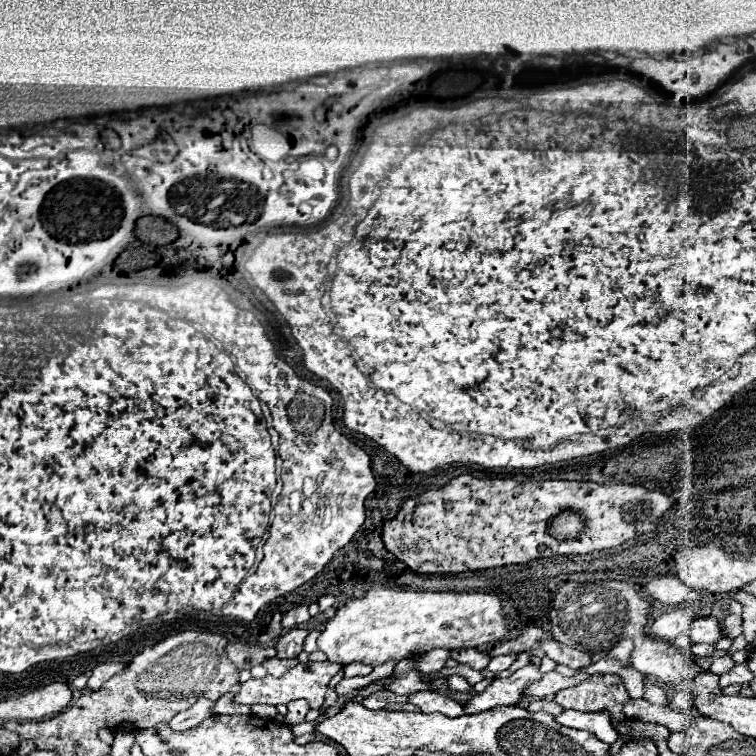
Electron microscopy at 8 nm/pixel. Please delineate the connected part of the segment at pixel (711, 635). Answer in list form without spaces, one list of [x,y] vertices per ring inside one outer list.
[[[699,618],[691,624],[689,628],[689,634],[691,634],[691,640],[695,644],[715,644],[723,634],[721,634],[721,626],[715,618]]]

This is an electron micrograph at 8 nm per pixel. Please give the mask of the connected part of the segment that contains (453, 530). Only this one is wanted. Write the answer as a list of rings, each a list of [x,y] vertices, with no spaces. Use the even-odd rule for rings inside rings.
[[[461,474],[437,490],[427,490],[401,502],[395,518],[381,530],[385,548],[405,562],[417,574],[459,574],[507,564],[525,564],[541,556],[591,554],[617,548],[635,534],[653,532],[659,518],[673,506],[663,492],[647,490],[639,484],[597,484],[597,482],[515,482],[515,480],[479,480]],[[563,508],[579,510],[589,522],[579,540],[559,542],[547,536],[547,520]],[[635,518],[635,532],[629,528]]]

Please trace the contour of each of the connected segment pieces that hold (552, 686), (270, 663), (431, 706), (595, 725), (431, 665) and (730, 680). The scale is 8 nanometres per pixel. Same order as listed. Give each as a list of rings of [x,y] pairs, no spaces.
[[[549,672],[549,674],[545,674],[539,682],[531,684],[531,686],[527,688],[527,696],[535,696],[535,698],[553,696],[553,694],[557,694],[559,690],[577,686],[579,682],[589,680],[589,678],[591,678],[591,674],[577,674],[577,676],[571,676],[571,678],[565,678],[565,676],[561,676],[559,672]]]
[[[271,658],[271,660],[265,660],[263,662],[263,666],[265,666],[265,670],[271,674],[271,676],[283,676],[283,674],[287,674],[293,666],[297,666],[299,664],[299,660],[297,658],[291,658],[291,660],[281,660],[281,658]]]
[[[415,692],[409,696],[409,702],[421,708],[421,712],[441,712],[441,714],[465,714],[463,704],[439,692]]]
[[[563,710],[559,716],[555,716],[555,722],[567,728],[587,730],[595,734],[601,742],[613,744],[617,740],[617,732],[611,724],[611,718],[607,712],[575,712],[575,710]]]
[[[433,649],[418,659],[417,669],[421,674],[434,674],[440,671],[450,657],[450,652],[445,649]]]
[[[737,664],[729,672],[719,676],[719,686],[725,688],[725,686],[731,686],[731,684],[749,684],[751,680],[753,680],[753,674],[749,672],[747,664]]]

